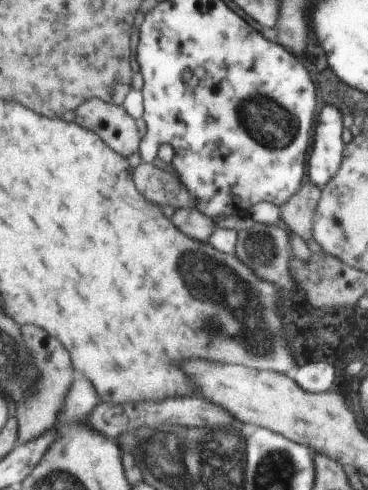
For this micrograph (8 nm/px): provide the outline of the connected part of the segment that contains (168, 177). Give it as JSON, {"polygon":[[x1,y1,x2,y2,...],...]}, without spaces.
{"polygon":[[140,162,132,171,134,185,144,199,158,205,171,205,174,208,194,209,196,201,179,179,168,170,156,168,150,162]]}

